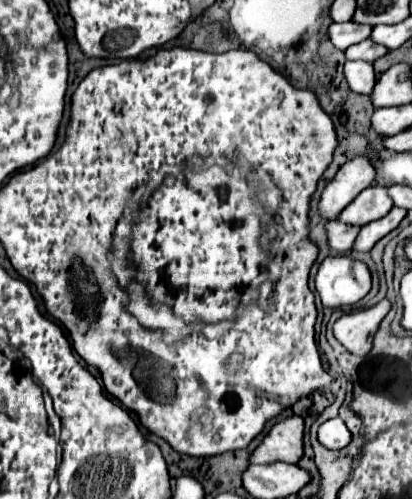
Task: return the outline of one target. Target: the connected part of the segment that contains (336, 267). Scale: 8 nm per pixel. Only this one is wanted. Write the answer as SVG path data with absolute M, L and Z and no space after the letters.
M327 257L315 277L317 293L325 307L355 305L371 289L371 273L365 263L349 257Z

